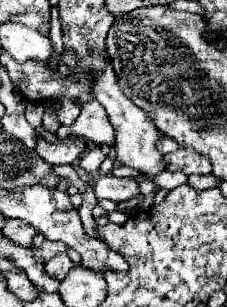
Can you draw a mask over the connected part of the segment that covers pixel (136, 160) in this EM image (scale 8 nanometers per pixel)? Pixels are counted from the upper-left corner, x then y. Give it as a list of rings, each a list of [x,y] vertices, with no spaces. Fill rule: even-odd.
[[[107,66],[103,70],[103,74],[99,78],[95,78],[93,84],[93,94],[97,98],[97,102],[107,110],[107,116],[115,128],[115,150],[117,150],[117,160],[123,166],[129,166],[141,174],[145,174],[147,178],[157,176],[159,172],[163,172],[167,168],[167,162],[163,158],[163,152],[157,150],[157,142],[161,138],[161,132],[157,130],[157,126],[153,124],[153,120],[139,110],[139,106],[135,106],[121,90],[115,78],[115,72],[111,70],[111,66]]]

